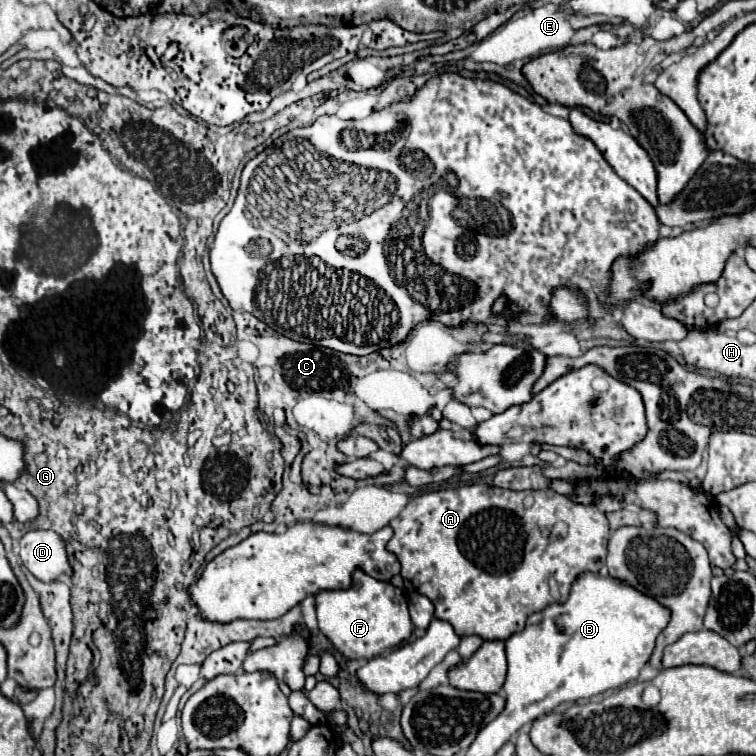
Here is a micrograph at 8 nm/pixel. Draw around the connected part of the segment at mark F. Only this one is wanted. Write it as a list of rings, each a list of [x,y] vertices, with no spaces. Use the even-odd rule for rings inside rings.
[[[362,570],[354,572],[348,590],[324,590],[316,596],[318,628],[346,660],[370,660],[410,638],[414,626],[408,596],[390,582],[380,582]]]

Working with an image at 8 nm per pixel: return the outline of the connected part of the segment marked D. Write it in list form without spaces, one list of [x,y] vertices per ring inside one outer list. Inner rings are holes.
[[[30,530],[20,538],[22,564],[42,582],[70,576],[72,568],[64,552],[64,540],[52,530]]]

